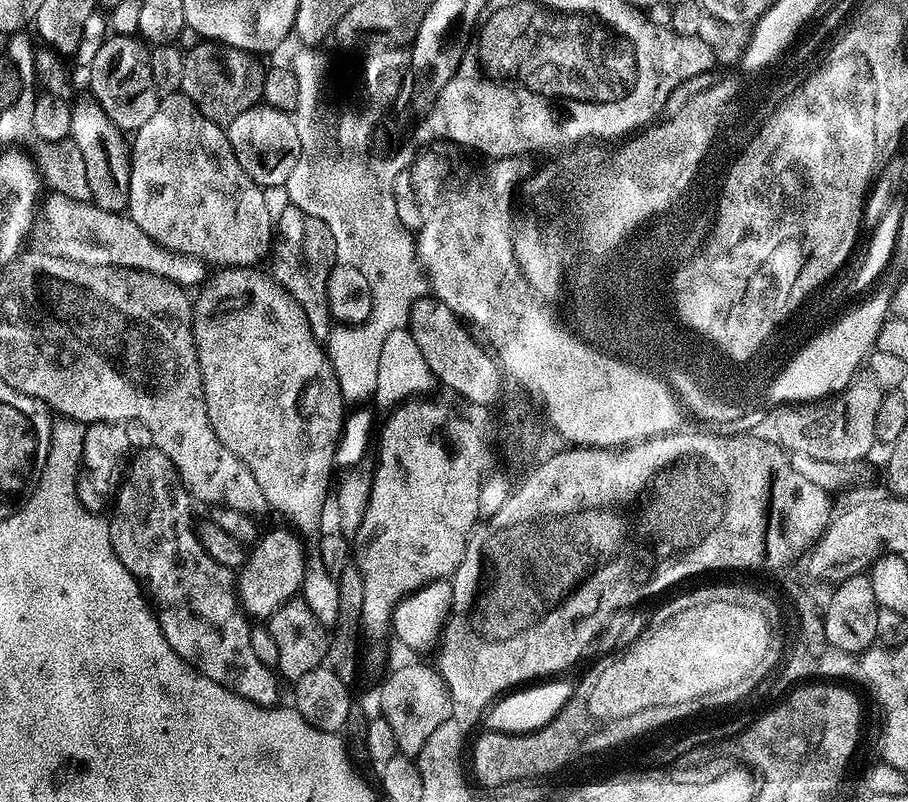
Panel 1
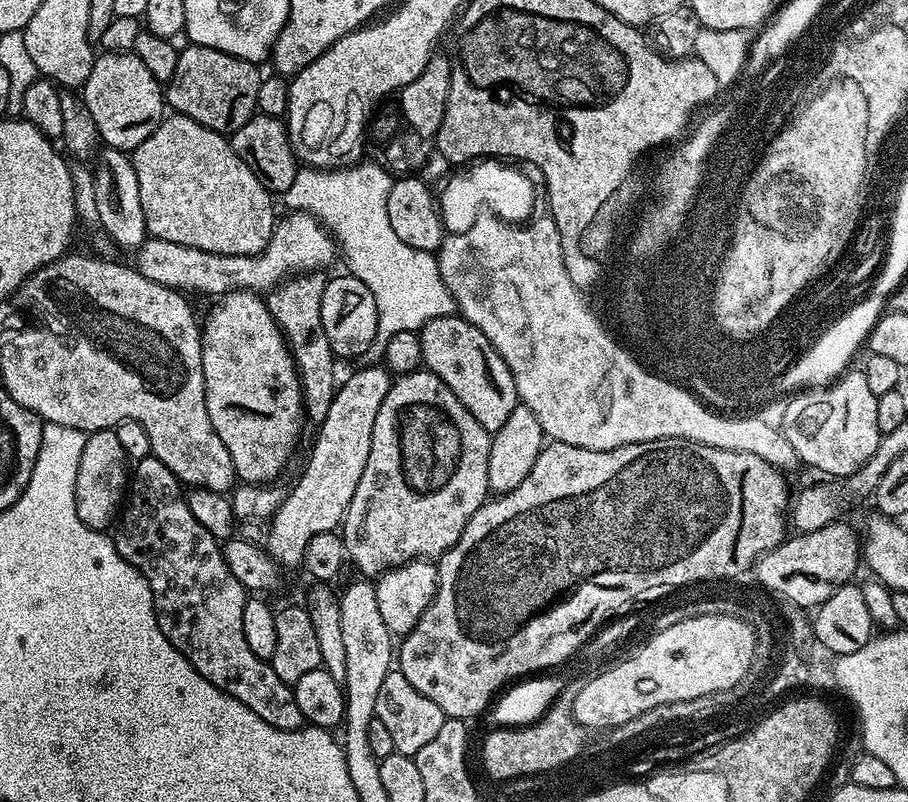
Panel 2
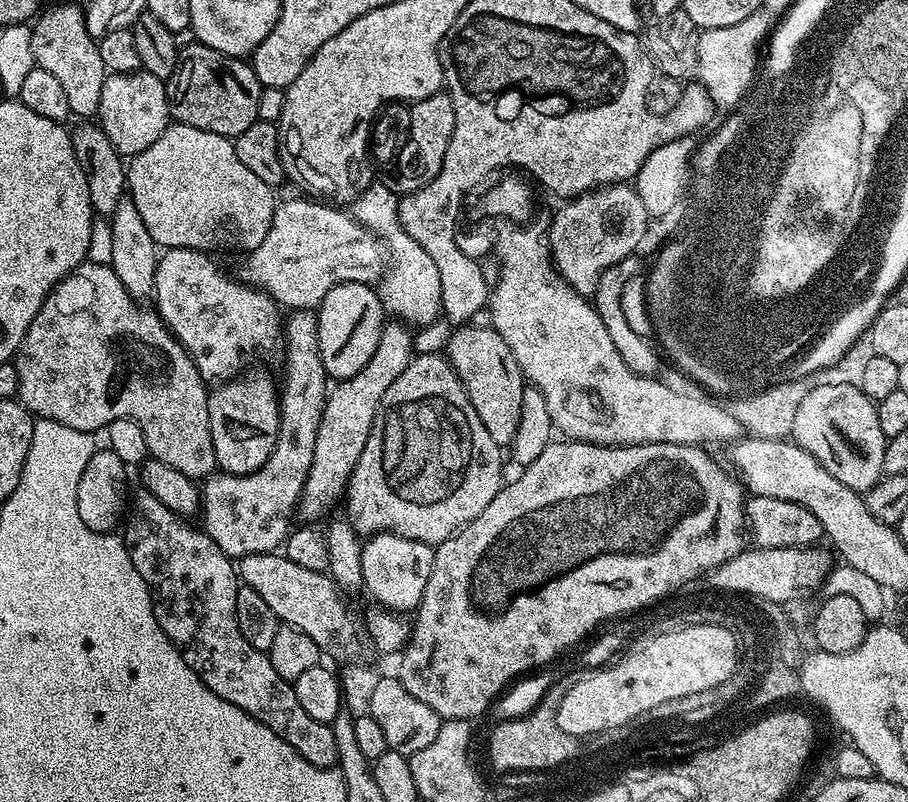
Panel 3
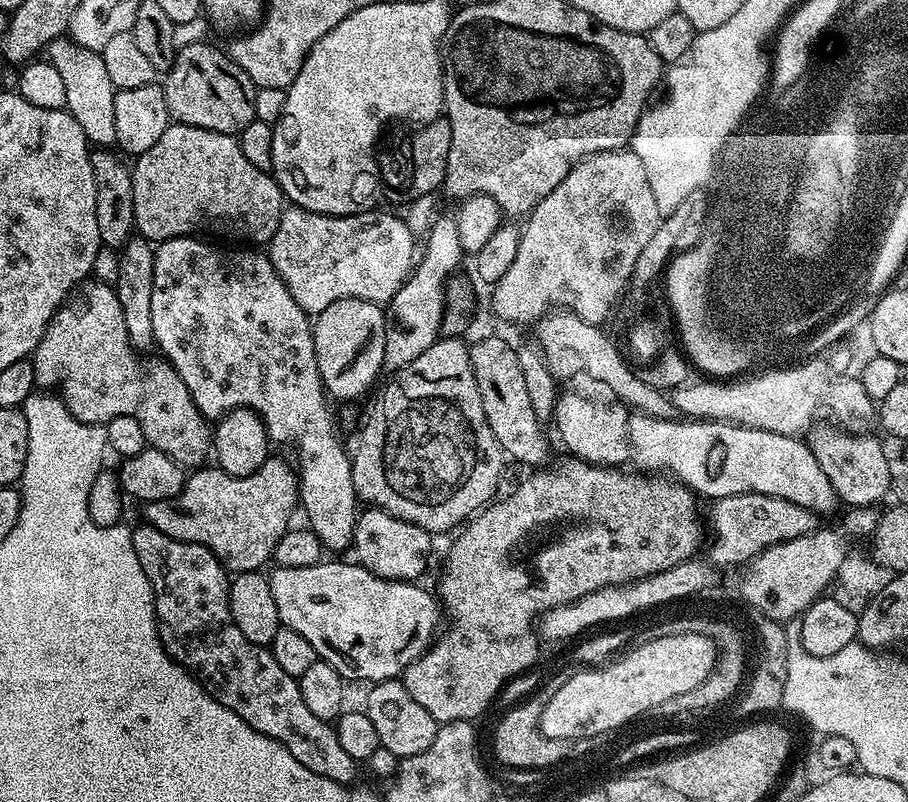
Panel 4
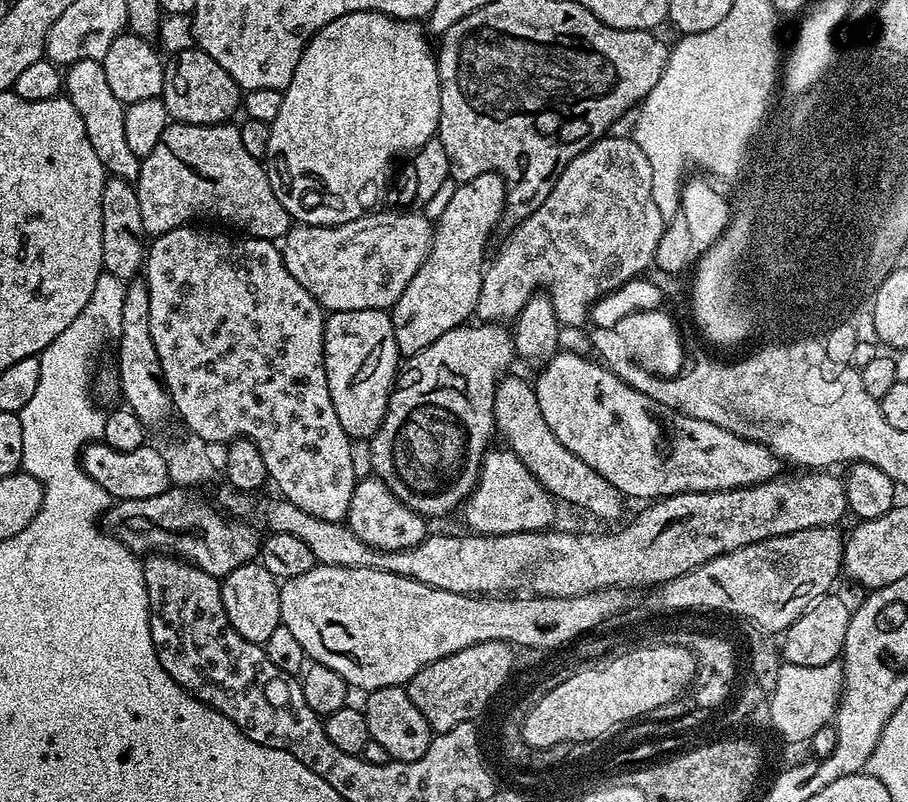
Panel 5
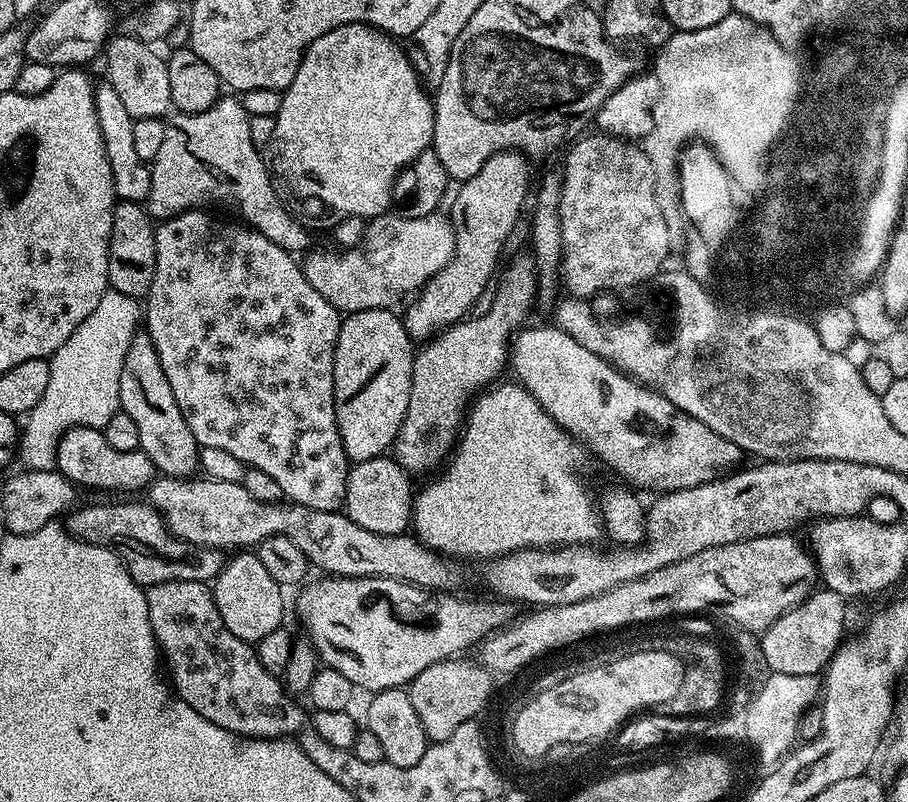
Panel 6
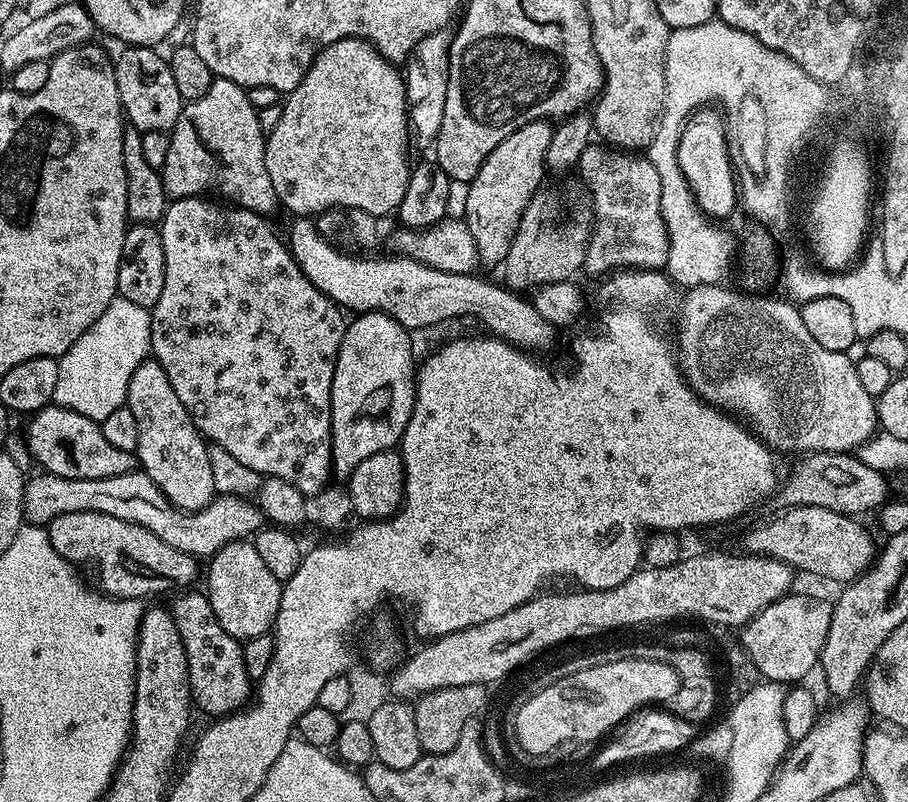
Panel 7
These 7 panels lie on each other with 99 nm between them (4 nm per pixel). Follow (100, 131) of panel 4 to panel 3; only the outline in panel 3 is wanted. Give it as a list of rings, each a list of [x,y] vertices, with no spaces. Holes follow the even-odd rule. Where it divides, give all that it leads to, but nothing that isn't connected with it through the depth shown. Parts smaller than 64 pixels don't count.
[[[60,4],[46,12],[31,25],[35,67],[58,78],[62,91],[66,93],[66,99],[70,101],[73,117],[95,117],[100,110],[106,69],[97,37],[92,36],[88,29],[85,9],[76,4]]]

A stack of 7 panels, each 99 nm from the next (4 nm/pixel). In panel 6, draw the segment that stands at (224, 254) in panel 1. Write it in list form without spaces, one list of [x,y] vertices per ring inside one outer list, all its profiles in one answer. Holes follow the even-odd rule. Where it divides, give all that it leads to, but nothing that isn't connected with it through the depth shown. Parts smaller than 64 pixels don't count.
[[[221,98],[210,110],[173,115],[164,129],[166,139],[150,162],[149,216],[162,221],[183,212],[225,208],[236,215],[237,221],[270,238],[282,250],[304,254],[313,247],[313,233],[281,202],[265,157],[250,139],[250,116],[239,99]]]

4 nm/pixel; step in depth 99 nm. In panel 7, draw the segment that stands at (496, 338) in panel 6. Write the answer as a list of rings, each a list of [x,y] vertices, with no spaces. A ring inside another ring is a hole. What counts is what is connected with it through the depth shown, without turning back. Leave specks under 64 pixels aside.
[[[576,180],[570,181],[565,188],[545,187],[532,196],[522,214],[522,222],[518,222],[514,242],[510,242],[510,250],[502,265],[503,283],[507,287],[535,290],[541,284],[572,280],[575,272],[583,269],[594,217],[585,185]]]

